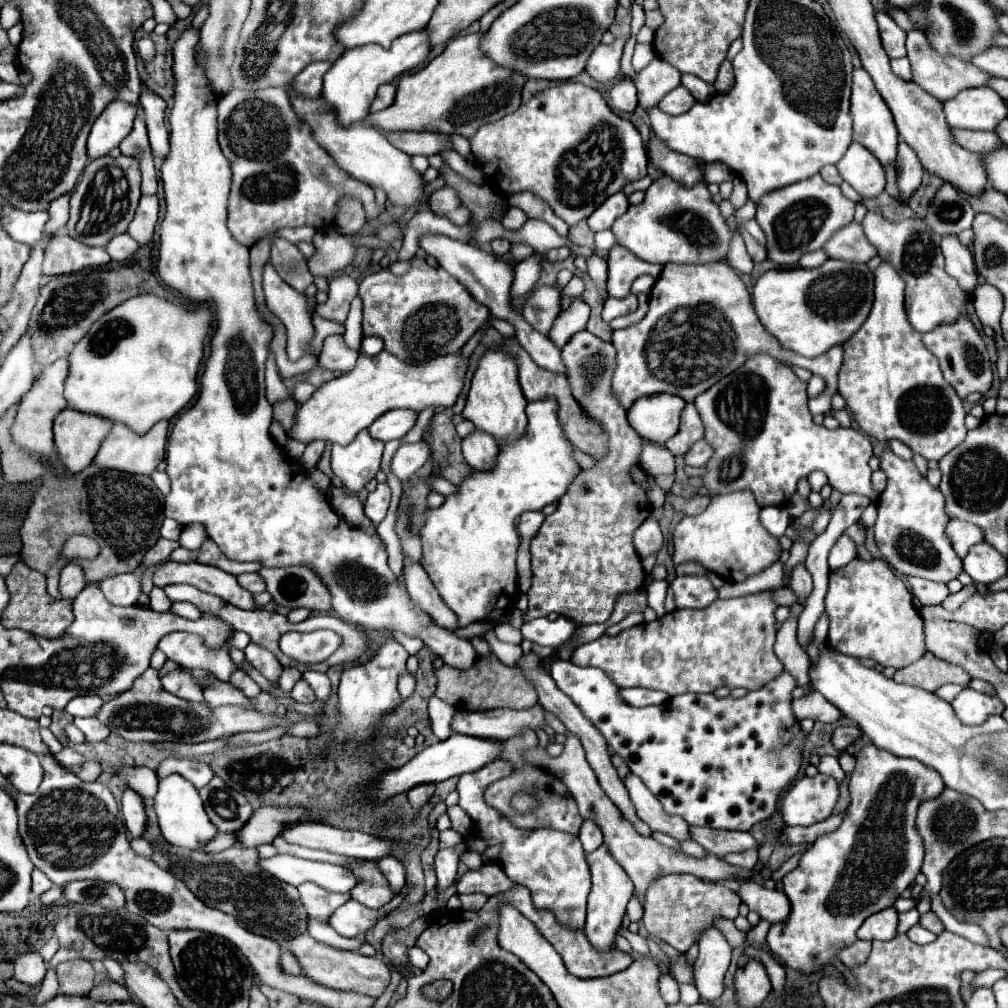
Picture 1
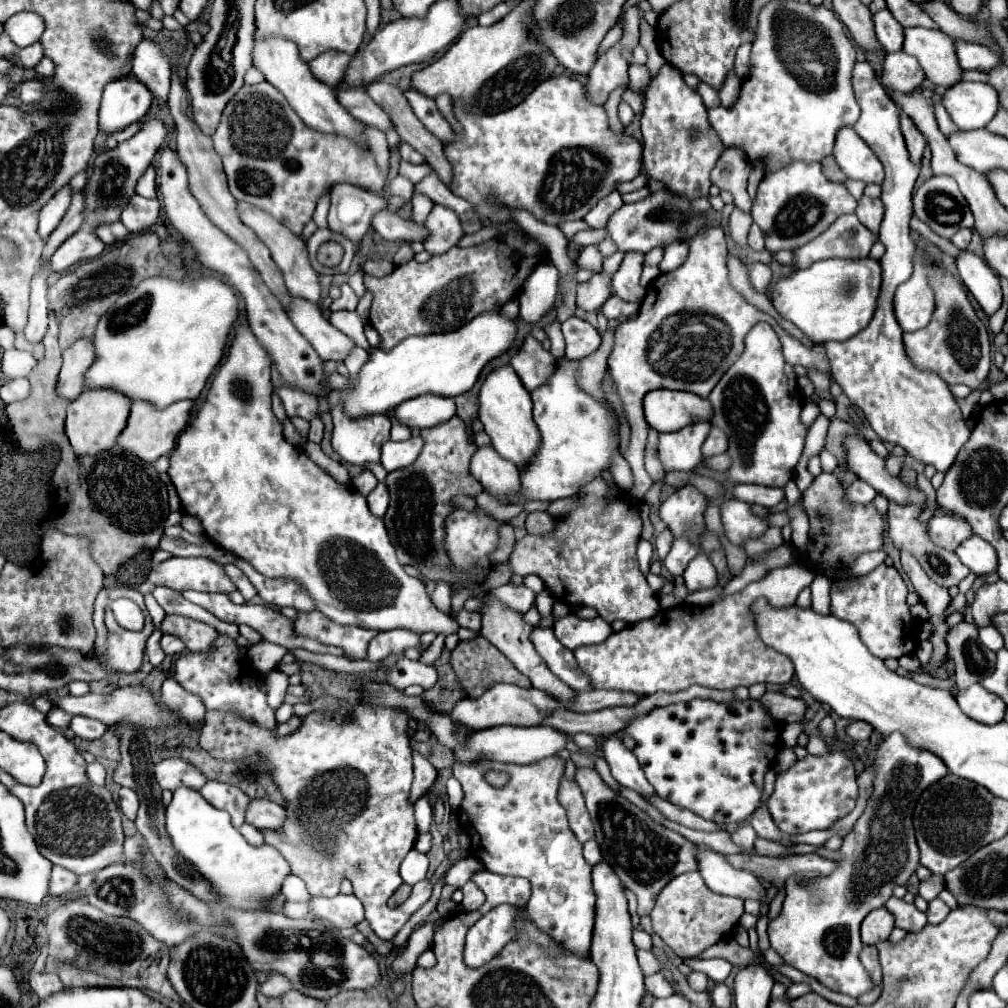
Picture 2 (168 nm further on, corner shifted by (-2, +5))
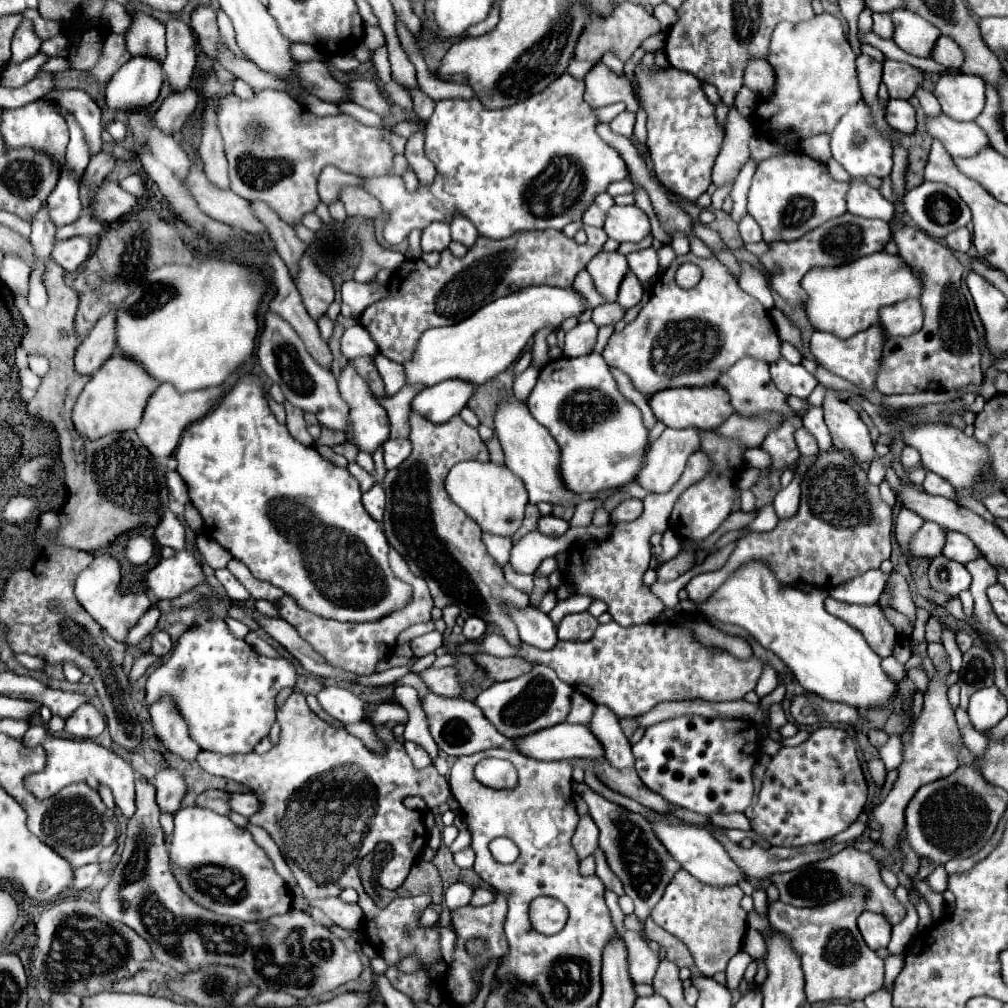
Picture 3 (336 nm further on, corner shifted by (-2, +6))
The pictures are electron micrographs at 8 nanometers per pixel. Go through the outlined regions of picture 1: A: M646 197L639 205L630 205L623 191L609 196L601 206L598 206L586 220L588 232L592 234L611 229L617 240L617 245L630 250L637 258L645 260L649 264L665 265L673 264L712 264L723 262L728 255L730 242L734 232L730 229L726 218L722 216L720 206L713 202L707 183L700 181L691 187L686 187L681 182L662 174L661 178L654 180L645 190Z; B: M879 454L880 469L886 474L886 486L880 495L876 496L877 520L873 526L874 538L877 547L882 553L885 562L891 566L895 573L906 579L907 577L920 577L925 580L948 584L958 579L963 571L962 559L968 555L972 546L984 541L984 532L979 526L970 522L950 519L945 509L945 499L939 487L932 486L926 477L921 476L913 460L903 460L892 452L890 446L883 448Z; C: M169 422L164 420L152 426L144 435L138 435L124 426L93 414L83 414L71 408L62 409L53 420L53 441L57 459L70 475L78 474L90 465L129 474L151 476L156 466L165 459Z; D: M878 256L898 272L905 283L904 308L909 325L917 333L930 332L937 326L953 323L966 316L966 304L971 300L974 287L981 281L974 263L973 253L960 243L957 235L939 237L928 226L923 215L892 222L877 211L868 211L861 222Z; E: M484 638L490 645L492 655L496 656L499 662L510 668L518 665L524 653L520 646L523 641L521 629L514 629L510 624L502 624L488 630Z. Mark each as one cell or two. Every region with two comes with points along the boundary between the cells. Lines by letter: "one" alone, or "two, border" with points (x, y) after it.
A: two, border (631, 205), (611, 225), (611, 228)
B: two, border (951, 519), (947, 523), (945, 532), (952, 549), (962, 558)
C: two, border (113, 424), (97, 449), (91, 462), (92, 464)
D: two, border (940, 237), (938, 244), (943, 255), (945, 271), (963, 289), (970, 293)
E: two, border (493, 630), (492, 632), (497, 639), (519, 645)

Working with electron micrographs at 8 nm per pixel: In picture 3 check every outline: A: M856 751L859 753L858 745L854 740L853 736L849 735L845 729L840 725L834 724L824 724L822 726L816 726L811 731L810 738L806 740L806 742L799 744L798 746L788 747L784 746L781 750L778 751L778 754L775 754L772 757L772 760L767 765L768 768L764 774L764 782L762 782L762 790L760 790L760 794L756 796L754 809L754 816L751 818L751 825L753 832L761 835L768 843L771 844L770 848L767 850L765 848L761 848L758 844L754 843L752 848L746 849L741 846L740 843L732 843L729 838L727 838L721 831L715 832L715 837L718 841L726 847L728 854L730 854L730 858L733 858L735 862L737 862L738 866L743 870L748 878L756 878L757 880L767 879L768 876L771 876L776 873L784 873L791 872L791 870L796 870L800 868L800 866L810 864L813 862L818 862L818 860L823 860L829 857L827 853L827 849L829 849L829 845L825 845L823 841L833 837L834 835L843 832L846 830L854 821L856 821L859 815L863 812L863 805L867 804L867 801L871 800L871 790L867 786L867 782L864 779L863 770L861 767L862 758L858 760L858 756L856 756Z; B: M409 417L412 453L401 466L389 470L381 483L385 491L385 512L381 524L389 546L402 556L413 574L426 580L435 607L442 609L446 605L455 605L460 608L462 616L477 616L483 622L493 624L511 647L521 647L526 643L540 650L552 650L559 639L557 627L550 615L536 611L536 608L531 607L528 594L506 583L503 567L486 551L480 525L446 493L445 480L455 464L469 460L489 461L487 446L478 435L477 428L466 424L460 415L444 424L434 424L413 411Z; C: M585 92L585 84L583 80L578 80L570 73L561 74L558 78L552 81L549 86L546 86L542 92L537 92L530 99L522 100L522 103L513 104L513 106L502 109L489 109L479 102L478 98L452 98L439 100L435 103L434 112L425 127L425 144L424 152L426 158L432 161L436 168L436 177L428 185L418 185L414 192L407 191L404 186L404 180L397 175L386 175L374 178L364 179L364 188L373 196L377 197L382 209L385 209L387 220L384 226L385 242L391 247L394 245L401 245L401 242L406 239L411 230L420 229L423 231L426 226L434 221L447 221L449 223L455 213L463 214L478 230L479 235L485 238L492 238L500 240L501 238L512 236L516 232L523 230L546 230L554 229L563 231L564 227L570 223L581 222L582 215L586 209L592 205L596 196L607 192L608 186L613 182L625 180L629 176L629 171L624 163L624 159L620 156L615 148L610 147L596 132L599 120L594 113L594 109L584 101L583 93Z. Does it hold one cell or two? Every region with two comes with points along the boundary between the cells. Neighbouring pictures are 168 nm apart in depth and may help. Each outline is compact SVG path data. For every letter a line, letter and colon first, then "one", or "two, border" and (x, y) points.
A: two, border (822, 843), (818, 842), (799, 846), (771, 846)
B: two, border (530, 605), (528, 604), (522, 608), (513, 608), (509, 614), (523, 642)
C: one

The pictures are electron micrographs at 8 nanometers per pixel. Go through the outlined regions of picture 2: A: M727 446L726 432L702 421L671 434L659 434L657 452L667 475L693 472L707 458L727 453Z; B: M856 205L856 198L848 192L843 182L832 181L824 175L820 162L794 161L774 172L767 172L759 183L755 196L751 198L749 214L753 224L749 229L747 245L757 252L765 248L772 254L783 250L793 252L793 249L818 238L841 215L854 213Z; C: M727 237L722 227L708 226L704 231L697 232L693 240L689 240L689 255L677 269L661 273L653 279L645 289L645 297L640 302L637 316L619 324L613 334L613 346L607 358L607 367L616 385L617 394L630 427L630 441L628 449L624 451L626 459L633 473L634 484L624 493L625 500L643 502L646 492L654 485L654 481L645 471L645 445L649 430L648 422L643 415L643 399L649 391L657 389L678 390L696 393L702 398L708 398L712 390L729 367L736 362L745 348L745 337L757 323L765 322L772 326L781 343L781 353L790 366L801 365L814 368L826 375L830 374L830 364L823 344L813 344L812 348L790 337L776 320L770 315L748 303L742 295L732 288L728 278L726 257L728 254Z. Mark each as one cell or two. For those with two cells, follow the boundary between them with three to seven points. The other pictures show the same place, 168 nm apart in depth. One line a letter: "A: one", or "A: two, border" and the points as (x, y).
A: two, border (711, 425), (700, 449), (705, 459)
B: two, border (753, 223), (761, 230), (765, 247)
C: one

